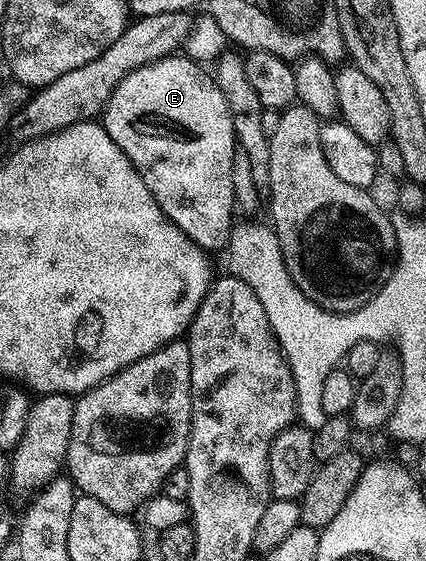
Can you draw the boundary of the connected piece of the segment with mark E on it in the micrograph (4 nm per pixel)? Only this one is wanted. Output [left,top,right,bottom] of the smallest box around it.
[103,55,239,251]

